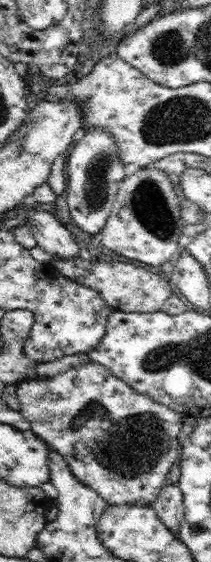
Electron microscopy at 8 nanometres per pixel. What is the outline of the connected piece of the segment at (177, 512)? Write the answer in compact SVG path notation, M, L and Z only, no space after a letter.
M178 481L164 485L151 506L156 512L156 517L176 535L185 514L182 491L178 486Z

